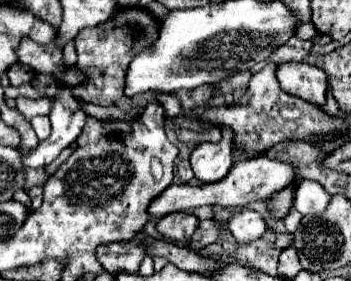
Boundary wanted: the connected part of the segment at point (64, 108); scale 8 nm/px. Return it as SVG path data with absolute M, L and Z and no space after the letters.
M59 89L53 97L49 119L51 119L49 139L41 141L39 147L29 155L23 155L23 165L27 169L49 165L65 147L75 143L75 139L85 127L87 113L81 107L81 99L77 99L69 89Z

